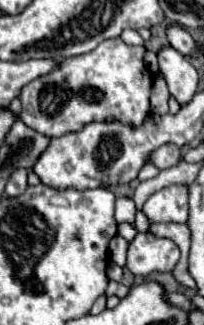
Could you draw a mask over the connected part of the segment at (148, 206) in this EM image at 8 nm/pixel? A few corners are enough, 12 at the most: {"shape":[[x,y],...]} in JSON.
{"shape":[[167,186],[143,206],[149,222],[187,222],[187,186]]}

